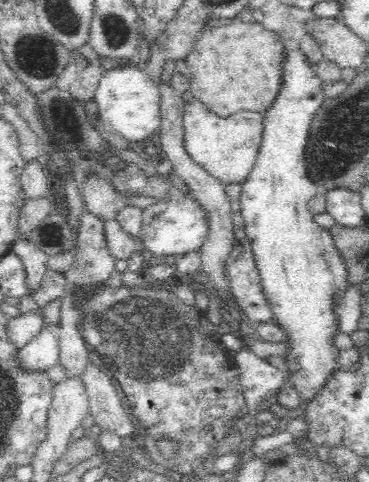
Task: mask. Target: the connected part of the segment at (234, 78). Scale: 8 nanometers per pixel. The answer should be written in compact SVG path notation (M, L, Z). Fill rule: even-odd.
M239 17L233 19L209 20L205 24L200 38L195 42L195 45L193 45L191 53L184 59L187 66L184 76L190 81L188 94L199 99L199 101L203 102L213 113L217 113L217 115L222 118L229 117L234 113L245 110L264 113L271 107L271 105L273 105L277 95L279 95L279 91L281 91L281 85L283 85L283 61L285 61L285 51L285 43L283 43L281 34L274 31L268 31L262 24L255 22L254 20L251 22L244 22L239 19Z

